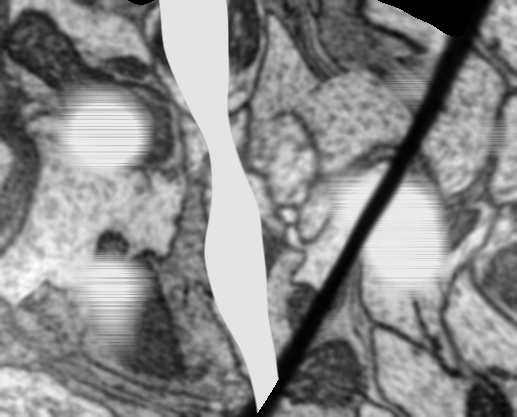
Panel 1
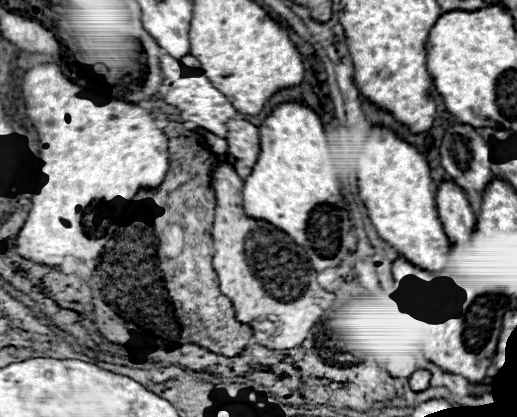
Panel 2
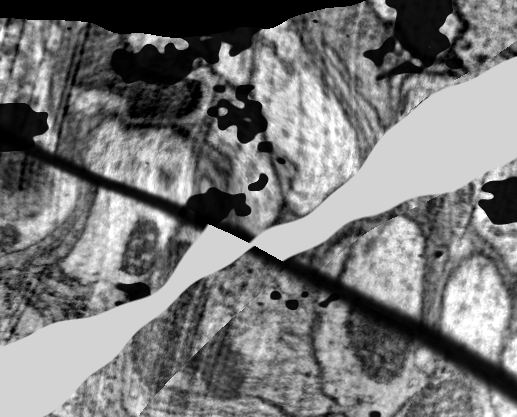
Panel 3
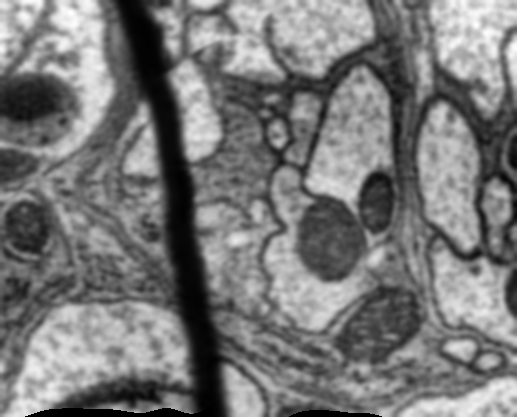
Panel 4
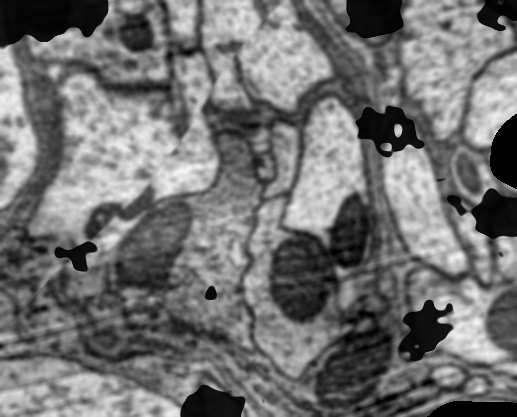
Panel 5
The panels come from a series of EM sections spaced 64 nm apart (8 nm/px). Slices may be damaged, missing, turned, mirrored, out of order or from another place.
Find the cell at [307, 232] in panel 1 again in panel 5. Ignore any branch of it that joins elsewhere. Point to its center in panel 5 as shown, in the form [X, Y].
[286, 140]

